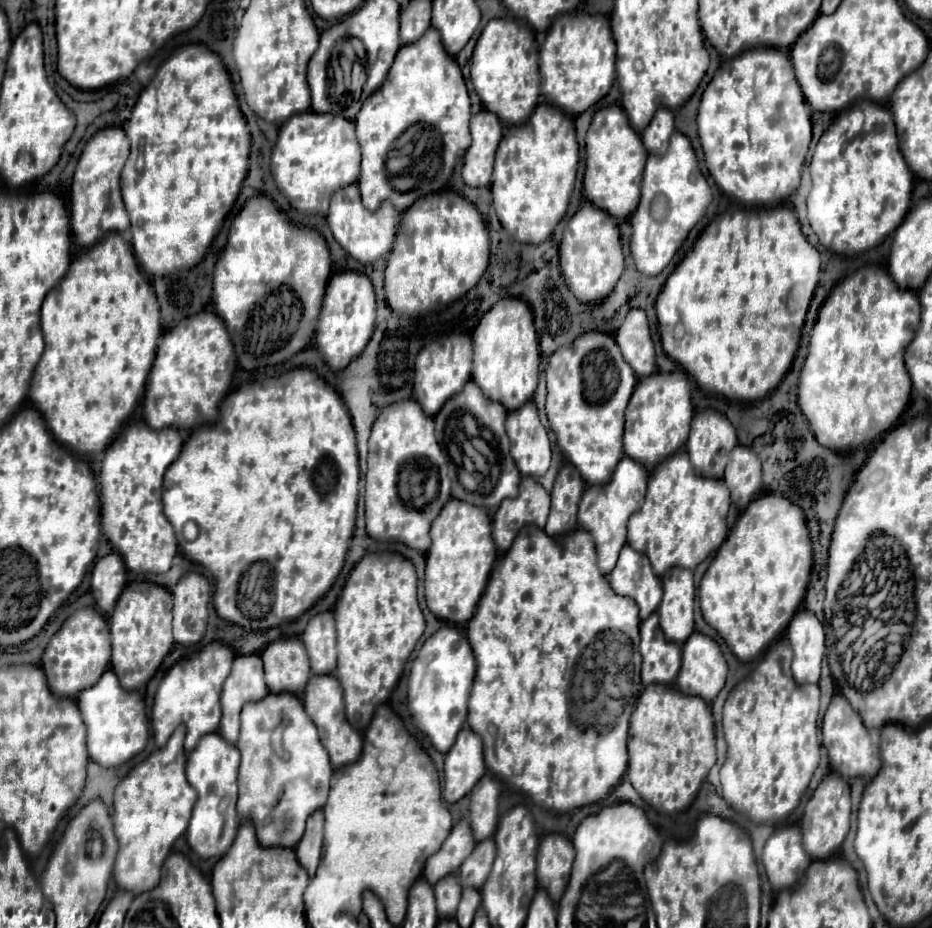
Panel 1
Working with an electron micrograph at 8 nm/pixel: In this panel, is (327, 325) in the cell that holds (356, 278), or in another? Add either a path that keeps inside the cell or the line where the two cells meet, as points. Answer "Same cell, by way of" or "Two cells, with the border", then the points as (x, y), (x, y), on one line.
Same cell, by way of (337, 293), (325, 318)

